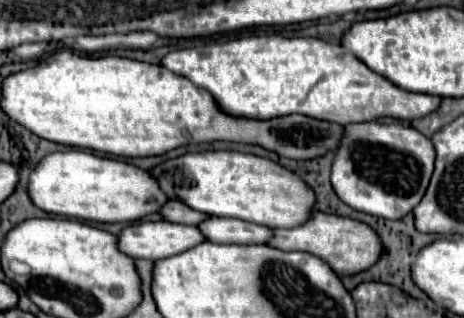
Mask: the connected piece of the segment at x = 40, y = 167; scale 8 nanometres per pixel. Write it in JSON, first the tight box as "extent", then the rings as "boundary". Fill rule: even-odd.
{"extent":[28,149,168,223],"boundary":[[[76,149],[56,151],[42,157],[30,171],[28,195],[30,201],[46,213],[98,223],[132,223],[144,215],[156,213],[168,201],[156,185],[156,179],[144,169]]]}

